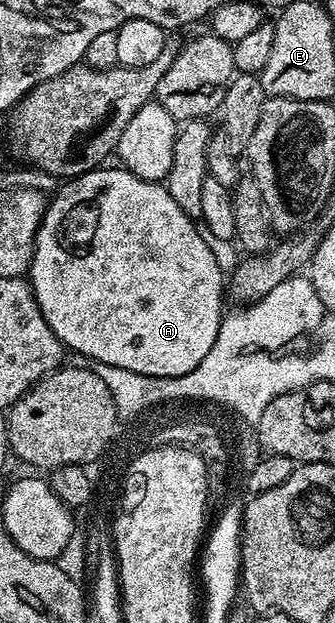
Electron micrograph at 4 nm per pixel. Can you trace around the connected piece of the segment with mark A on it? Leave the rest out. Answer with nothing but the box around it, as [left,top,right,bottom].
[29,168,225,378]

